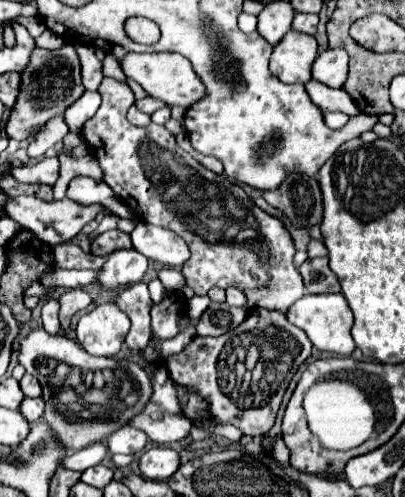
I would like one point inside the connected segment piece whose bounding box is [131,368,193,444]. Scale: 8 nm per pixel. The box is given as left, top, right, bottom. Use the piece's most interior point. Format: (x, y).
(163, 420)

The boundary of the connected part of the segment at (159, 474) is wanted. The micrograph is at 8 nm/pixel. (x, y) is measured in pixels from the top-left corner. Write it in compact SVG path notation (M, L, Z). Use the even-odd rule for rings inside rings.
M153 446L139 460L139 470L143 478L149 480L169 480L181 466L181 454L171 448Z

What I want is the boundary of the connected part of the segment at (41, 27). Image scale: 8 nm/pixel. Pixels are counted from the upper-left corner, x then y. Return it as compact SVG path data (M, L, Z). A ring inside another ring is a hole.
M23 17L17 18L15 21L24 25L33 38L37 38L46 30L46 26L40 17Z

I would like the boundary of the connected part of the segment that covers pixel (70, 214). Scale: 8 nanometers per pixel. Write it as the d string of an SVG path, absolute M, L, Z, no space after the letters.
M17 196L13 200L7 200L7 216L13 218L25 230L31 230L41 242L45 242L49 246L57 246L57 244L73 240L87 222L97 218L99 212L103 212L103 206L99 206L97 203L83 206L83 204L69 200L69 198L45 202L37 196Z

